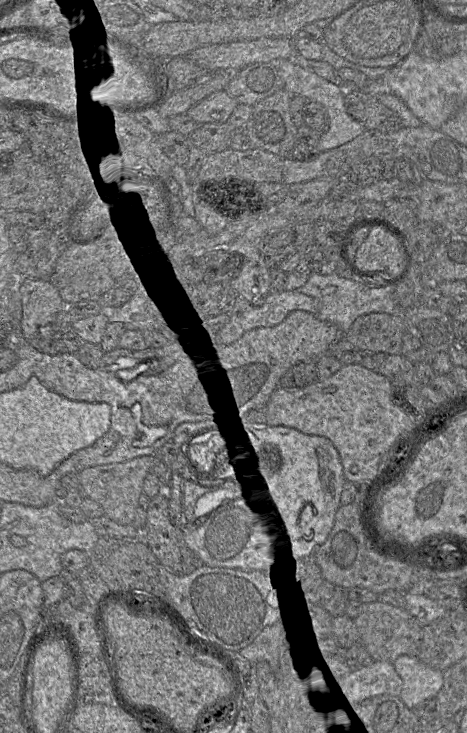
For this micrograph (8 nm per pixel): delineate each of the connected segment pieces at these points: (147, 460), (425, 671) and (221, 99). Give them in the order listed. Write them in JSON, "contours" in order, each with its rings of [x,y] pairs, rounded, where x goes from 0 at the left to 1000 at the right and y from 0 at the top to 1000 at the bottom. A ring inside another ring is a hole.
{"contours":[[[[338,621],[302,622],[270,630],[184,638],[167,648],[171,667],[180,677],[218,690],[223,703],[231,707],[261,716],[283,715],[300,675],[306,673],[308,655],[325,643],[336,626]]],[[[859,894],[839,903],[859,926],[854,952],[882,967],[899,958],[931,952],[949,933],[949,915],[919,910],[891,895]]],[[[471,123],[413,143],[398,156],[422,169],[482,168],[507,143],[507,136]]]]}

